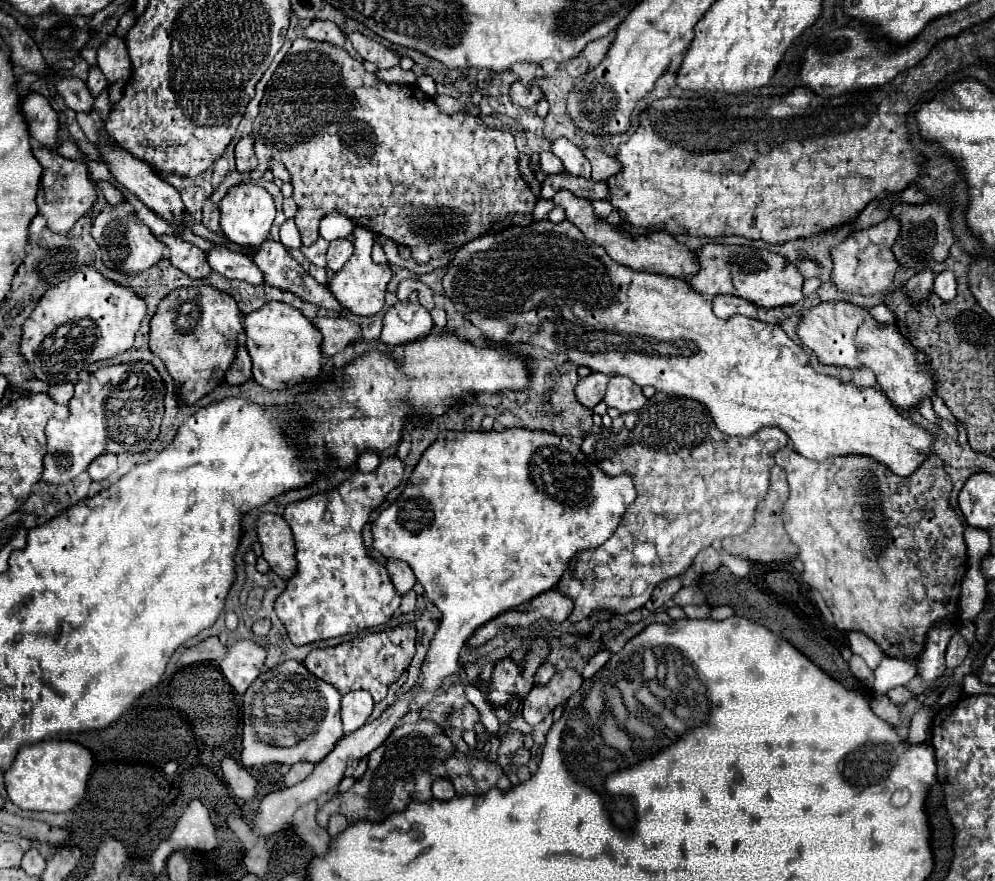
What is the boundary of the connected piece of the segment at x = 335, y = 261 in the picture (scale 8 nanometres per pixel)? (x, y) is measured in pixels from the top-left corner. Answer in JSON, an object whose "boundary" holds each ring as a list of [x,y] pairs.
{"boundary":[[[343,238],[343,240],[335,240],[329,244],[329,250],[327,250],[327,268],[331,268],[333,272],[341,270],[343,264],[351,258],[353,254],[353,242]]]}

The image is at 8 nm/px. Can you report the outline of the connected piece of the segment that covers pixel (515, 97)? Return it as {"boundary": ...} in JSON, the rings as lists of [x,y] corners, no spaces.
{"boundary":[[[515,82],[511,86],[511,100],[517,104],[517,106],[523,106],[523,108],[533,108],[539,100],[543,98],[543,92],[539,86],[525,86],[521,82]]]}

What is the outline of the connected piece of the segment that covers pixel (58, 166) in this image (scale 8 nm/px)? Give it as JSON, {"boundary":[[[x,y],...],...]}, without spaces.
{"boundary":[[[47,148],[35,150],[35,158],[43,166],[43,182],[37,194],[39,214],[45,216],[49,230],[65,234],[73,228],[73,224],[83,214],[87,214],[93,208],[93,202],[95,202],[95,188],[87,176],[87,166],[79,160],[67,160],[59,156],[55,150],[47,150]]]}

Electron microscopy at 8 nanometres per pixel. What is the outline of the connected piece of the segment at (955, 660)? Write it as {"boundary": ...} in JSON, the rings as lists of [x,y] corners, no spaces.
{"boundary":[[[955,632],[947,646],[947,668],[951,668],[951,670],[957,668],[965,660],[967,652],[969,652],[969,644],[965,642],[965,638],[959,632]]]}

